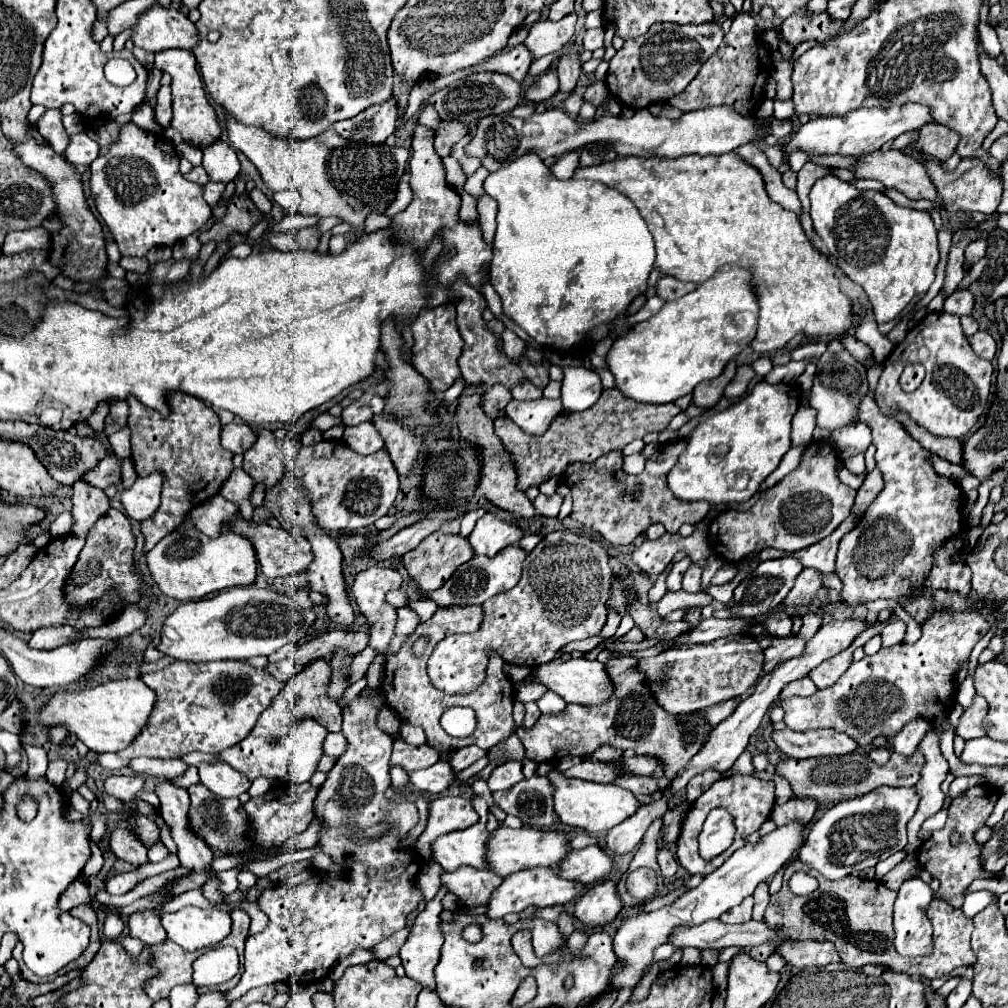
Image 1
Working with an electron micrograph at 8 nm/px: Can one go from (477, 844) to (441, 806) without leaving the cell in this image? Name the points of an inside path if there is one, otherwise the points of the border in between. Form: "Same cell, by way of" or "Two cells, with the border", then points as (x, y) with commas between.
Two cells, with the border (432, 859), (432, 847), (434, 847), (434, 843), (439, 838), (451, 832), (465, 830), (465, 828), (479, 821), (479, 816), (470, 800)

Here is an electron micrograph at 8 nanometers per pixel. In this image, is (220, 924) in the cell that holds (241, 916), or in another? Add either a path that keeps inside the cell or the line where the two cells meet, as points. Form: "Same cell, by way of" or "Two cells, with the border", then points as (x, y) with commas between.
Two cells, with the border (212, 947), (220, 943), (225, 938), (227, 938), (227, 936), (229, 936), (229, 934), (231, 933), (231, 915)

